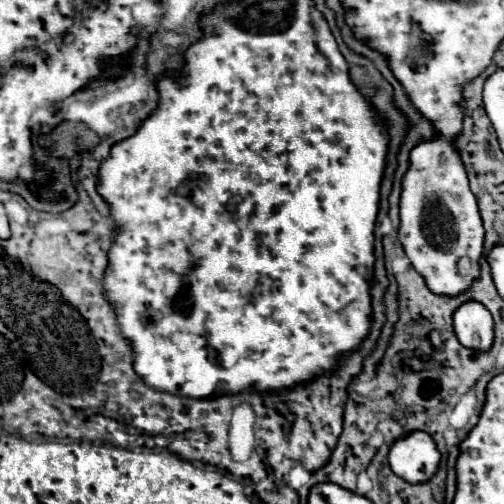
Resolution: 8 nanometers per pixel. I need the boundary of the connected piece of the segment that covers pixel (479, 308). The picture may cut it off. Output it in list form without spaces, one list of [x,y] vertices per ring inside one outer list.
[[[465,302],[453,314],[455,334],[465,348],[487,352],[493,346],[493,318],[491,312],[479,302]]]

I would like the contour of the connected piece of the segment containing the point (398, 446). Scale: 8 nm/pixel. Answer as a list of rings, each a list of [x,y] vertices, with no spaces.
[[[413,432],[397,440],[389,452],[391,470],[409,484],[427,482],[439,468],[441,454],[433,438],[425,432]]]

